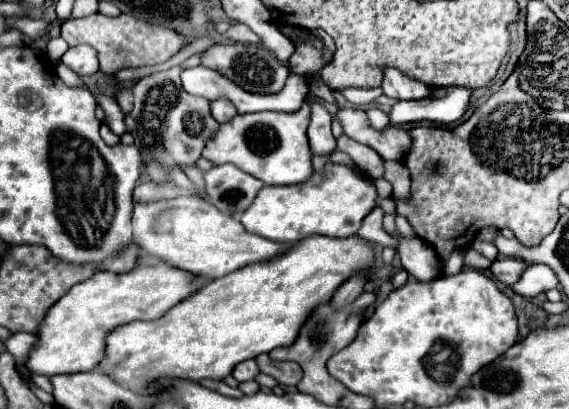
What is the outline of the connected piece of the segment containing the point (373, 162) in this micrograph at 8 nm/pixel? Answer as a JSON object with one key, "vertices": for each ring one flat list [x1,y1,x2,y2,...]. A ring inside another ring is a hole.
{"vertices":[[342,135,338,139,338,149,344,151,344,153,348,153,354,159,354,163,358,165,358,169,362,169,362,173,366,173,368,177,372,177,372,179,382,177,382,171,384,171,382,159,368,145,362,145,362,143,358,143,358,141]]}

